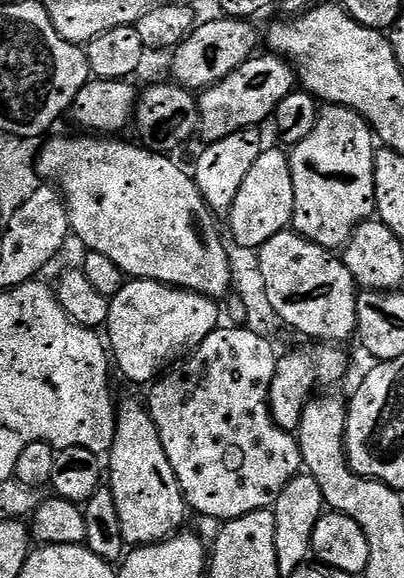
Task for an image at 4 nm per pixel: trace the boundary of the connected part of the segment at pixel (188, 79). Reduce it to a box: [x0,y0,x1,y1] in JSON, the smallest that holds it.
[170,17,261,93]

